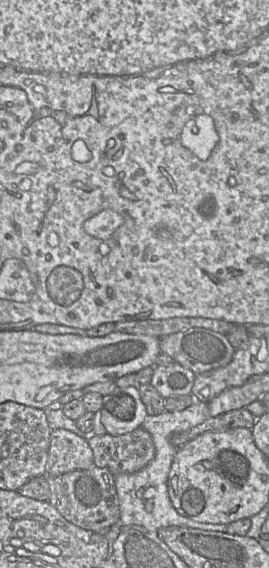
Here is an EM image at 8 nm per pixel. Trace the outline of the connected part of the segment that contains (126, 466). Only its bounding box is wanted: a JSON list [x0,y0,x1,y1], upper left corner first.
[88,426,155,475]

